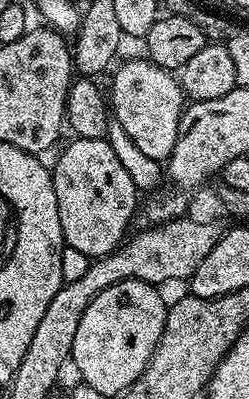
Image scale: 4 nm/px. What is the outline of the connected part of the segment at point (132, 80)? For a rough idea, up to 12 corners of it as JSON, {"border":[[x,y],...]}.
{"border":[[148,58],[113,76],[112,115],[147,158],[168,161],[187,97]]}

